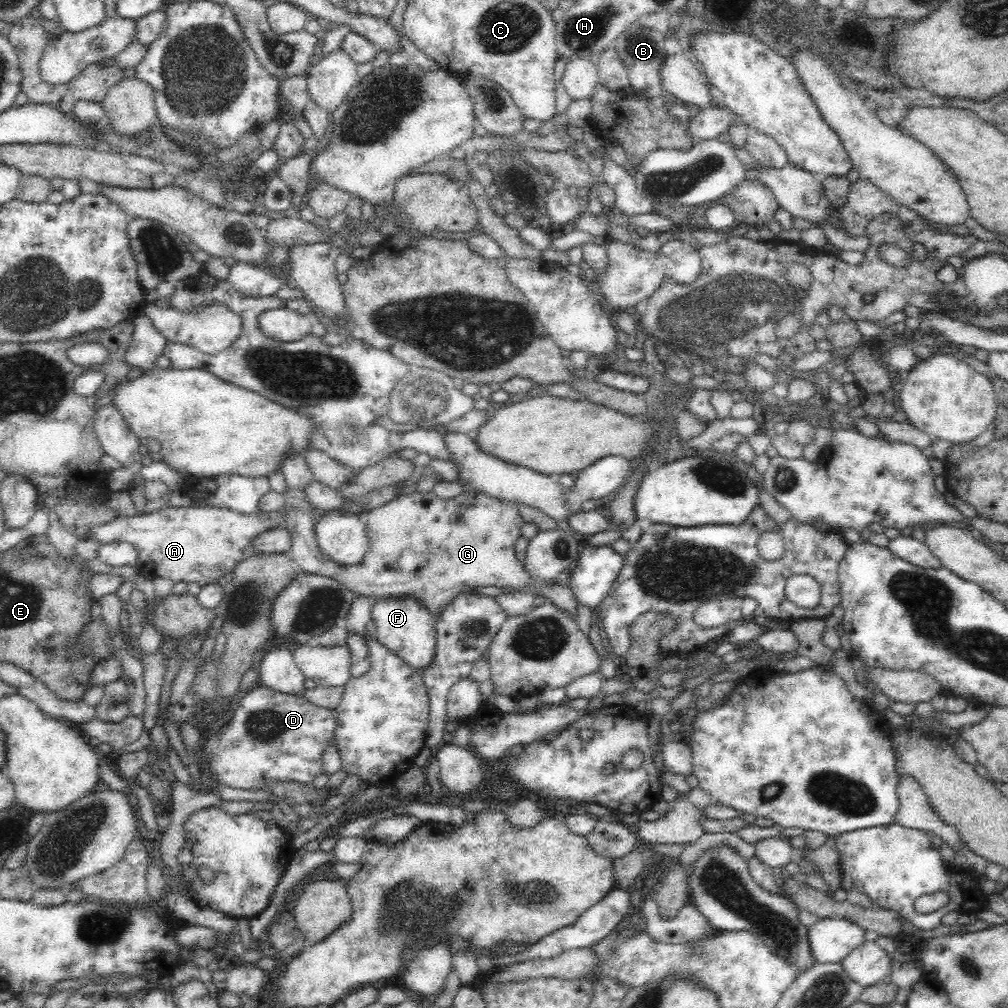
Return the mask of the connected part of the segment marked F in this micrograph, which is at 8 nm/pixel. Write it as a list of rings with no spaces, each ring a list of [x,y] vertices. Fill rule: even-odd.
[[[382,598],[374,603],[370,619],[376,625],[379,644],[400,656],[411,668],[420,672],[428,668],[436,652],[435,617],[424,603],[414,598]]]

